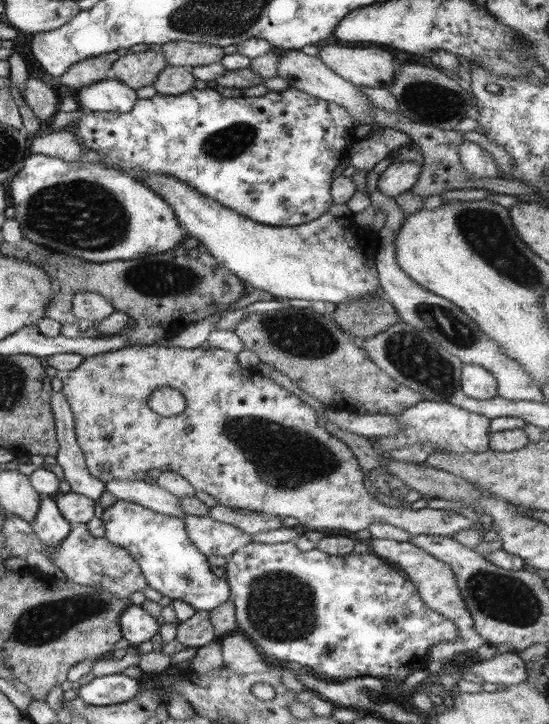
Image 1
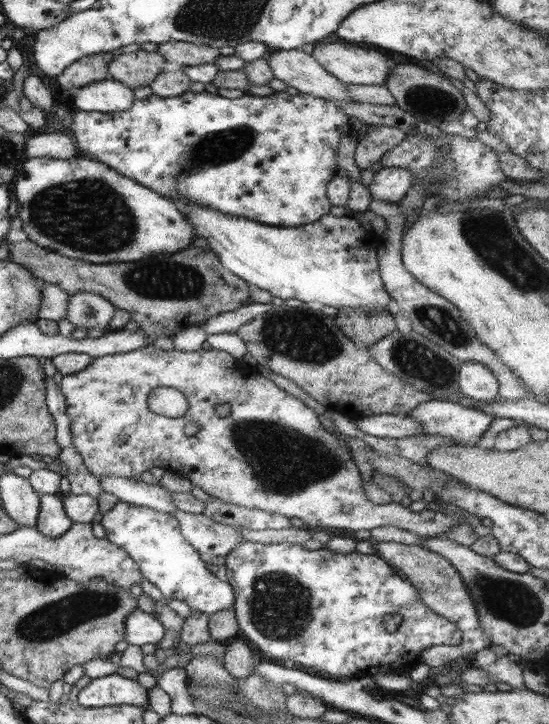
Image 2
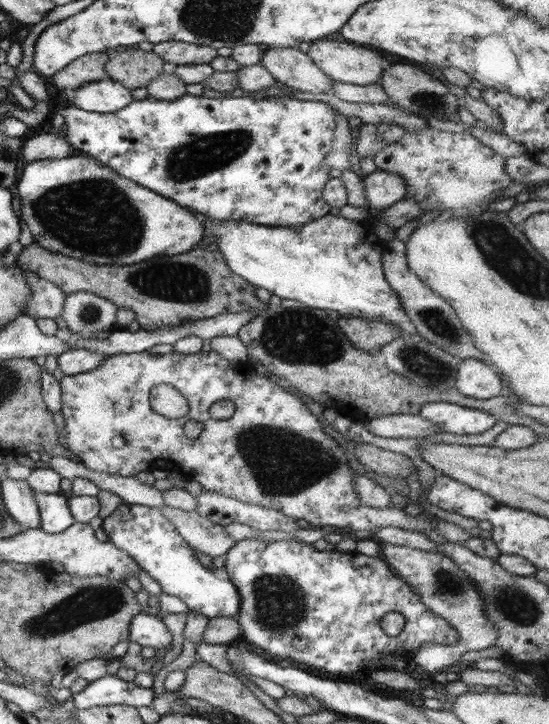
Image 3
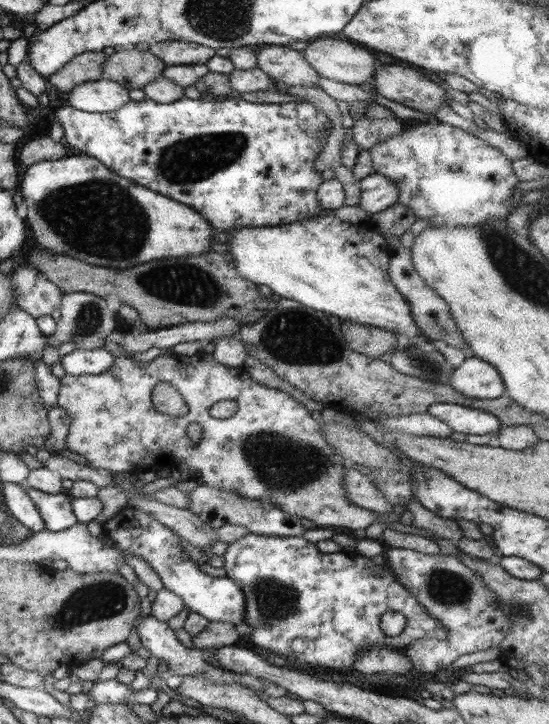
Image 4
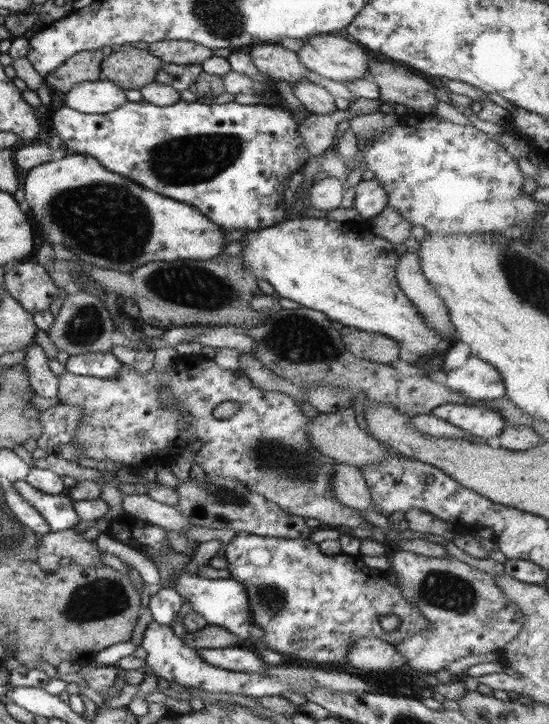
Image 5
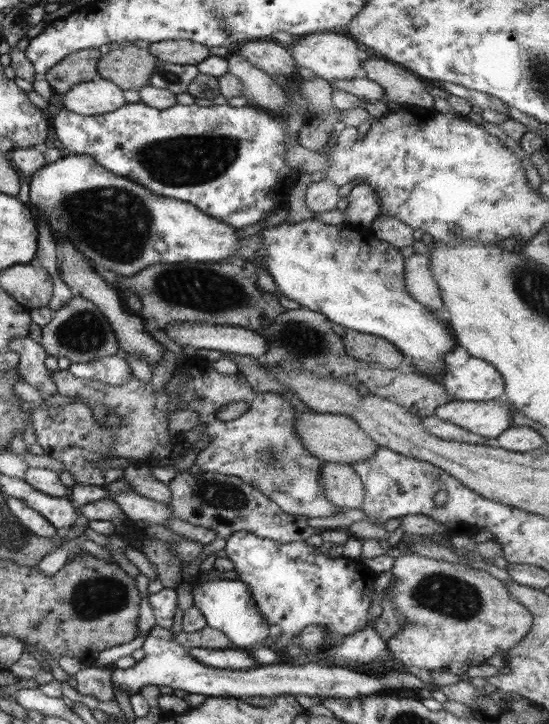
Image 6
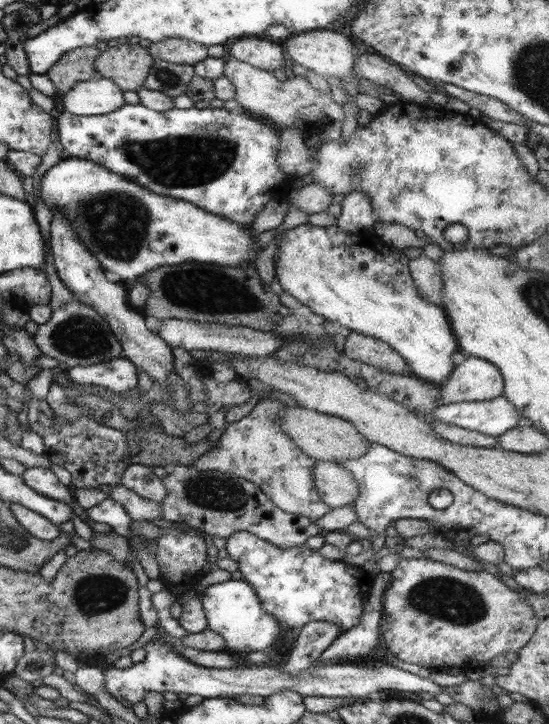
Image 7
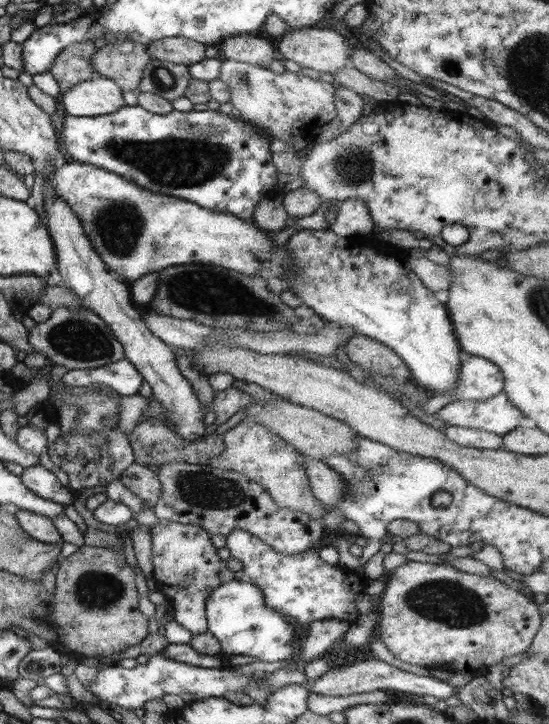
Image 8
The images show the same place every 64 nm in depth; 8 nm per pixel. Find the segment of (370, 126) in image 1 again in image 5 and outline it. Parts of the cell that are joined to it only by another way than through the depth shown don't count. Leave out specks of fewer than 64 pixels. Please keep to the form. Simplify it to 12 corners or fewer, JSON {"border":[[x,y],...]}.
{"border":[[264,42],[246,49],[273,83],[306,81],[297,52]]}

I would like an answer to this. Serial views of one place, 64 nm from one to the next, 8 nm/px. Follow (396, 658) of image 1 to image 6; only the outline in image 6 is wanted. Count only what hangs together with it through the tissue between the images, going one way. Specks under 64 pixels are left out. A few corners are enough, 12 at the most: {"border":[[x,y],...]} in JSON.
{"border":[[238,531],[224,552],[274,630],[274,648],[328,630],[316,661],[371,626],[407,621],[377,575],[306,541]]}

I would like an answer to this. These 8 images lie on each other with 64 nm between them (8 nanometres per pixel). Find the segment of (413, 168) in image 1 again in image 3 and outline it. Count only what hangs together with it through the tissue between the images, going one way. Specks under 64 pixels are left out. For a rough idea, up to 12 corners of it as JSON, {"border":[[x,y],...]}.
{"border":[[401,174],[363,179],[367,206],[386,209],[407,194]]}

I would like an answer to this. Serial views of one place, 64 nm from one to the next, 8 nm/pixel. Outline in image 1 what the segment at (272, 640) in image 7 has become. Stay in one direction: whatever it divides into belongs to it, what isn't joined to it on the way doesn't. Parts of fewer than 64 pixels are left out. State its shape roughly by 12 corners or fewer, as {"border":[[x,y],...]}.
{"border":[[120,499],[104,538],[126,549],[147,586],[212,611],[227,580],[181,518]]}

